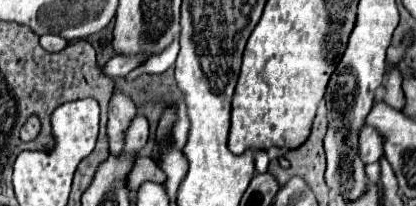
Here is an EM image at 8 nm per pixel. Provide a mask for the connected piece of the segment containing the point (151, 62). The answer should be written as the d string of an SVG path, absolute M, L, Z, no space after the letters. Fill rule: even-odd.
M176 38L163 52L158 56L151 57L145 65L132 70L126 77L126 81L133 81L136 77L144 74L160 74L172 67L177 59L180 50L179 39Z

